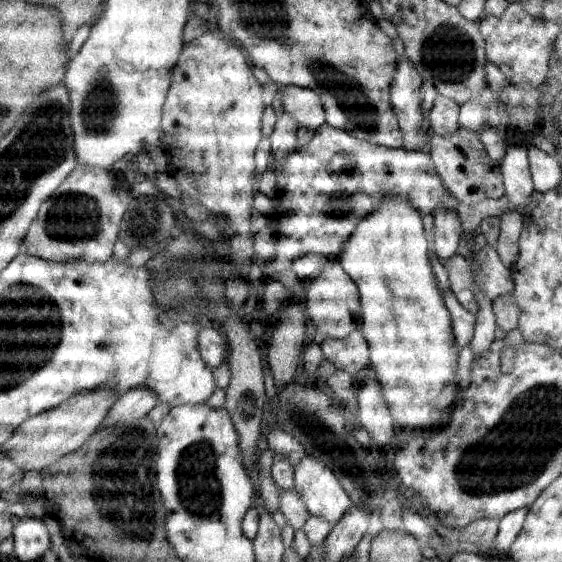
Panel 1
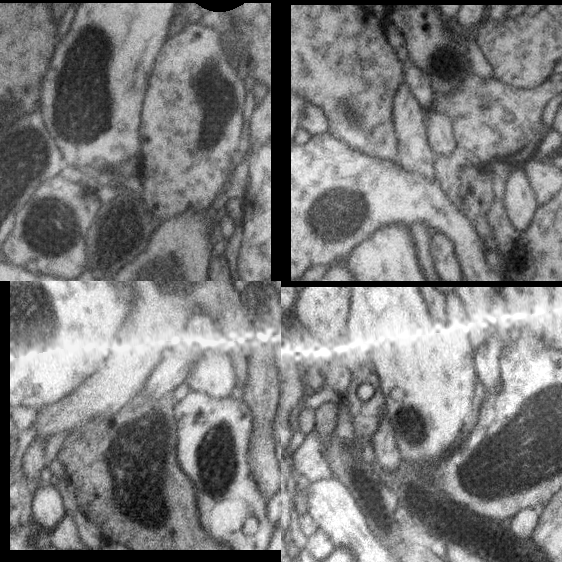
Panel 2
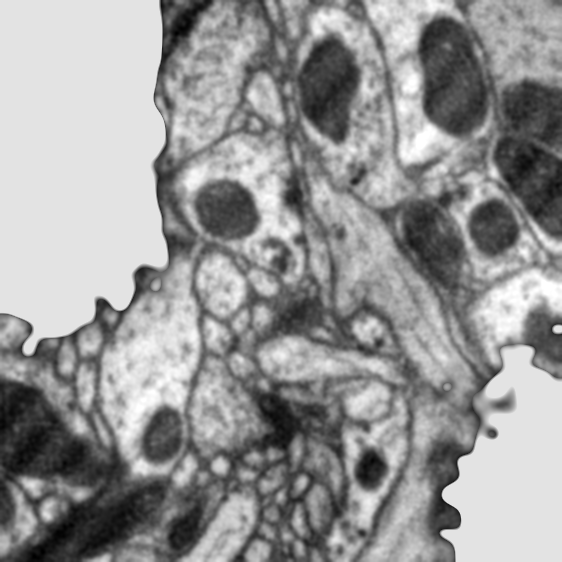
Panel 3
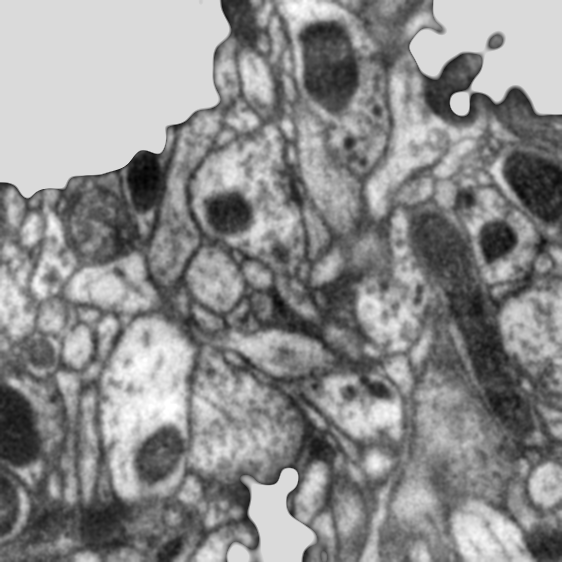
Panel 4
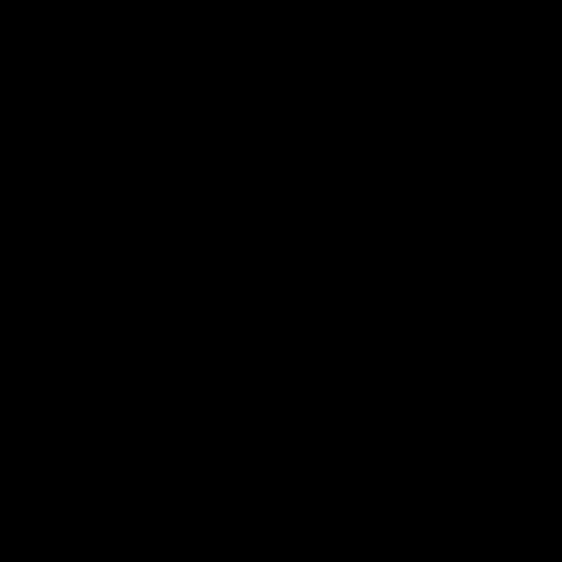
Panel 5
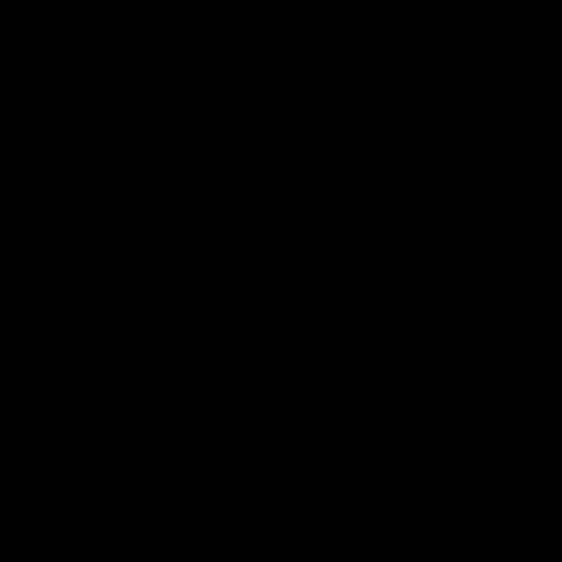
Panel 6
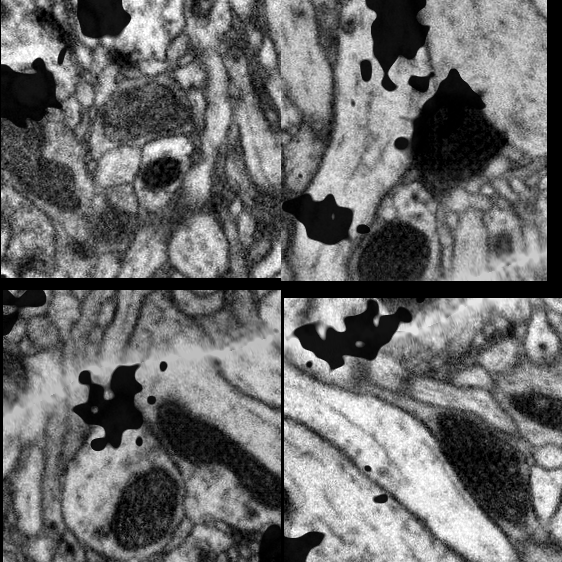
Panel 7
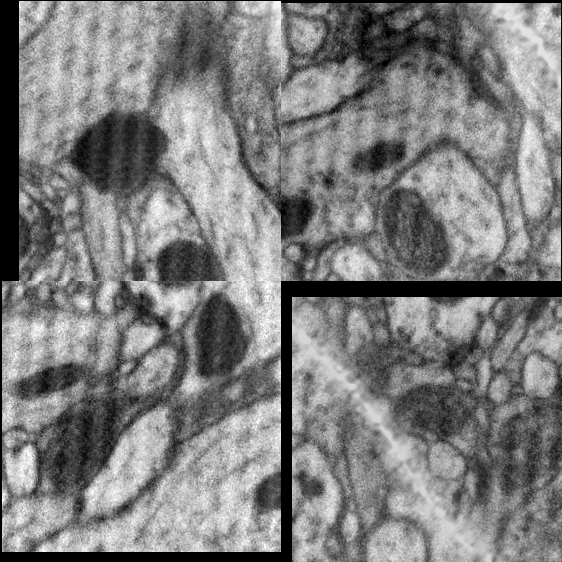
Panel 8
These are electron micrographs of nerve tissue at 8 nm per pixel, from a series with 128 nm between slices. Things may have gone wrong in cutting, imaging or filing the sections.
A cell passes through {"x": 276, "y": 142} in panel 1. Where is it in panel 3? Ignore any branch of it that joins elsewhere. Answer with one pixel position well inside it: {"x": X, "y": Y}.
{"x": 262, "y": 94}

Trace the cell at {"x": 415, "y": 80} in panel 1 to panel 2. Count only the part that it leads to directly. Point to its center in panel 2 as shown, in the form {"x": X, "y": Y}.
{"x": 415, "y": 154}

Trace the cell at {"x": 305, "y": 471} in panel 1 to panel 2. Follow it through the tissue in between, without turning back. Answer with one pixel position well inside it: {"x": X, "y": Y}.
{"x": 330, "y": 502}

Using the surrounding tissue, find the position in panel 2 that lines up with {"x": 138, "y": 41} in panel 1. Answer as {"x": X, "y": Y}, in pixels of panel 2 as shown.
{"x": 116, "y": 45}

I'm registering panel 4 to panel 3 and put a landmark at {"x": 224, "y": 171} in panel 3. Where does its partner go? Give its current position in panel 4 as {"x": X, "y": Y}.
{"x": 224, "y": 171}

